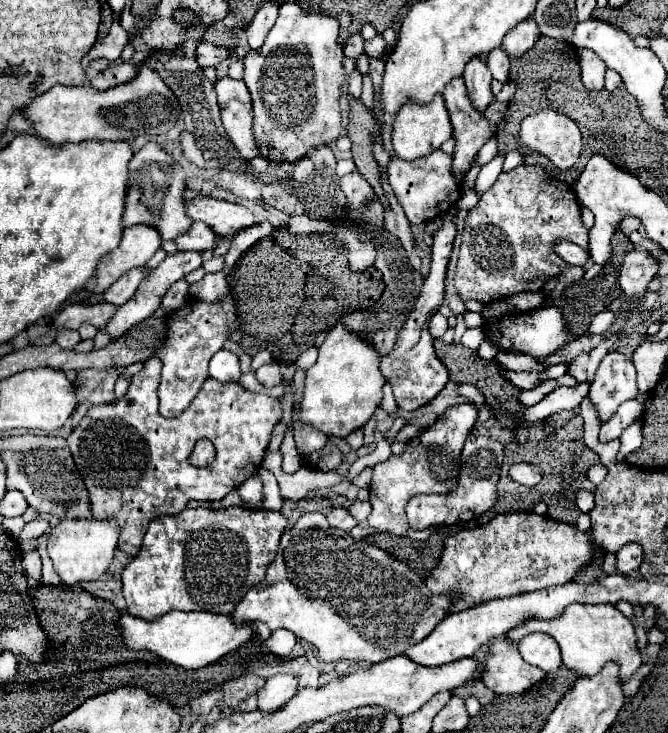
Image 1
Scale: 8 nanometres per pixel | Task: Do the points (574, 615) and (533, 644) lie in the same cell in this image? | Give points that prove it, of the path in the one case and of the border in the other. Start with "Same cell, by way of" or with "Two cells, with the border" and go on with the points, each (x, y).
Two cells, with the border (518, 643), (529, 634), (548, 634), (549, 636), (552, 636), (556, 640), (556, 643), (559, 645), (560, 655), (562, 655), (562, 661), (564, 665)

